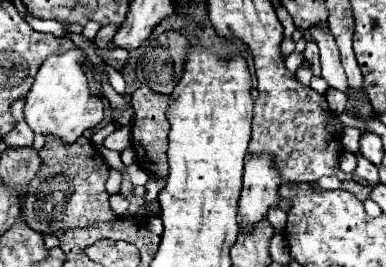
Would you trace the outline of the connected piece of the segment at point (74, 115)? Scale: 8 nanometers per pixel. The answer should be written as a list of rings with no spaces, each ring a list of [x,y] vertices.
[[[73,48],[61,56],[51,56],[43,62],[37,78],[25,98],[23,116],[35,134],[53,136],[61,142],[75,142],[85,130],[95,128],[103,120],[103,98],[89,94],[89,82],[83,66],[77,62],[81,58],[81,48]]]

